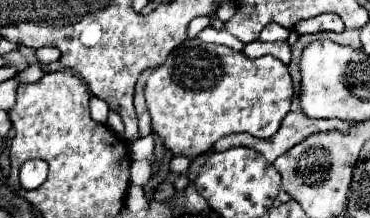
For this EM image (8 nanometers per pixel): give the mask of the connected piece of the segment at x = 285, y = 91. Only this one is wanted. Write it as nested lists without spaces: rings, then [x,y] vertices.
[[[201,39],[183,41],[161,67],[153,69],[145,85],[145,99],[147,109],[153,117],[153,129],[161,135],[165,147],[171,153],[179,153],[185,157],[207,153],[221,137],[231,133],[251,133],[253,137],[269,139],[279,129],[281,119],[287,115],[291,95],[293,83],[287,65],[279,59],[271,55],[249,59],[225,45],[203,43]]]

